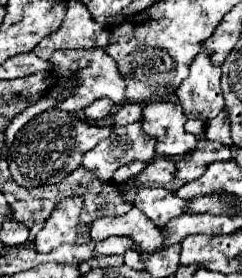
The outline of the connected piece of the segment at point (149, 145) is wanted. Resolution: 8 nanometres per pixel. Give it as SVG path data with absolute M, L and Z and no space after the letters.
M144 119L114 127L106 141L100 141L84 155L82 165L90 169L98 179L110 181L112 173L122 165L134 161L150 163L156 157L156 139L142 131L142 123Z

